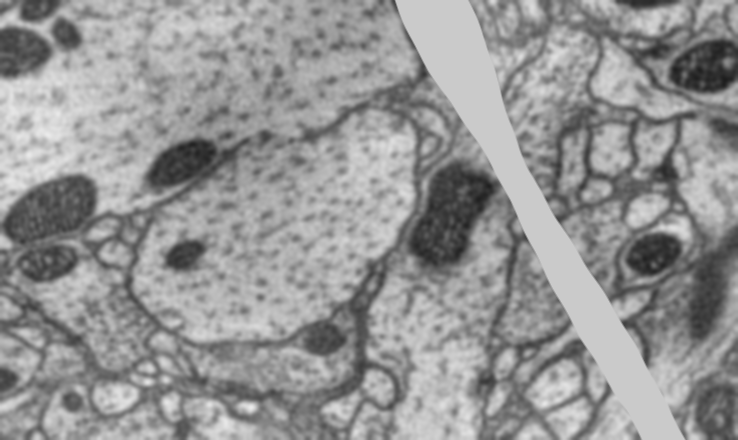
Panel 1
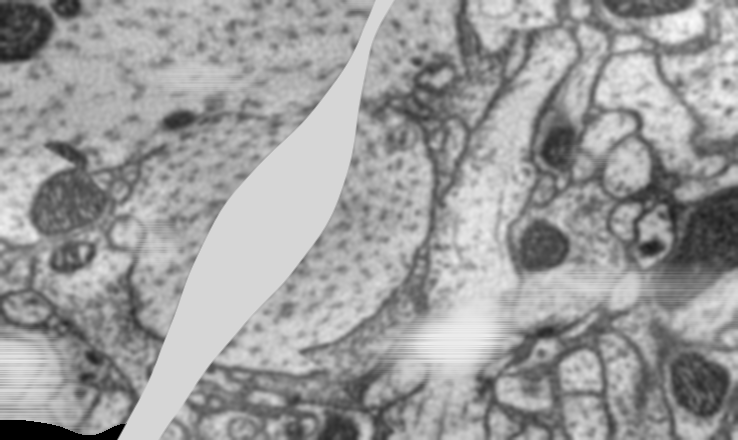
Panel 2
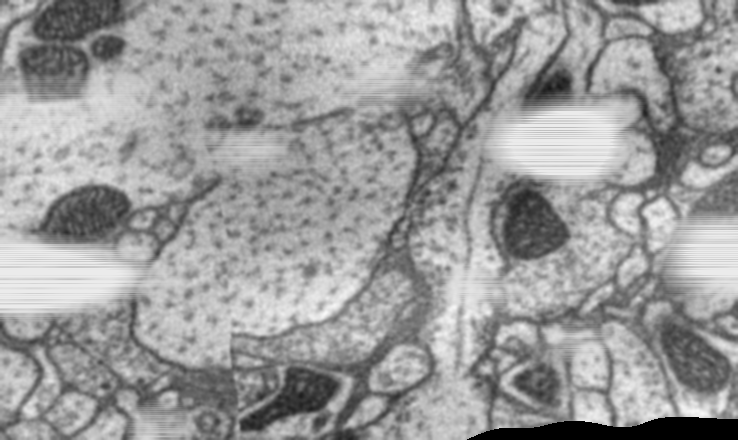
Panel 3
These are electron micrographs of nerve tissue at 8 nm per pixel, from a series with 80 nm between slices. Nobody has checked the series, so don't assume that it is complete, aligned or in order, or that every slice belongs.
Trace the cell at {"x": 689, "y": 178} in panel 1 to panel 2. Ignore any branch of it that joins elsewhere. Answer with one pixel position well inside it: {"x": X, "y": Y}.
{"x": 626, "y": 83}

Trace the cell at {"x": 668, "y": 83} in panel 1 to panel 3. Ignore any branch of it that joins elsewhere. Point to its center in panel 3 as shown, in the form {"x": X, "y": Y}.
{"x": 702, "y": 75}

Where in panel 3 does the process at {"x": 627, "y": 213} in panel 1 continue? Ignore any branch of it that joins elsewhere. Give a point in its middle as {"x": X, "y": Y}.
{"x": 624, "y": 214}

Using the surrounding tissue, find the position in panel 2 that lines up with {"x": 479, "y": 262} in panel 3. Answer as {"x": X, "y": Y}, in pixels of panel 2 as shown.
{"x": 491, "y": 279}

